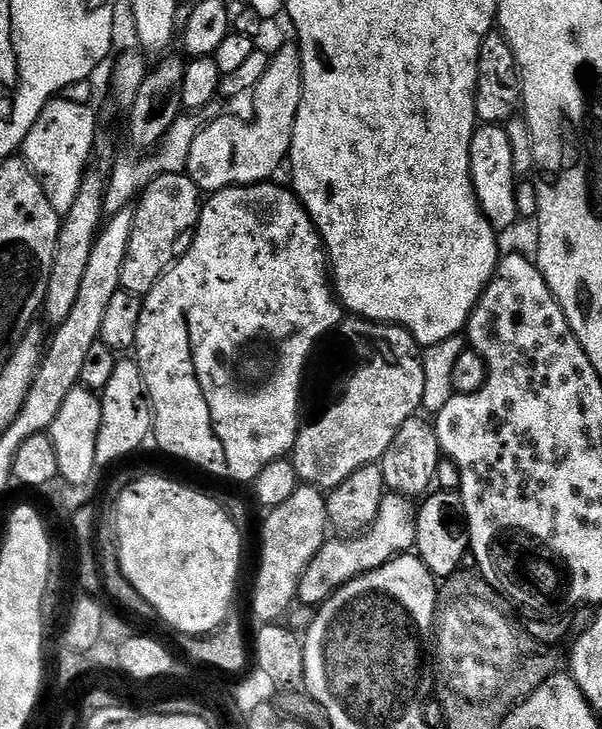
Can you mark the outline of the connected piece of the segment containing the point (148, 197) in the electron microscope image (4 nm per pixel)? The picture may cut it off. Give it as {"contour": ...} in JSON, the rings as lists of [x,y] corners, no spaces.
{"contour":[[[165,172],[148,185],[139,204],[140,209],[136,208],[134,212],[133,236],[122,268],[120,285],[123,291],[143,298],[167,274],[168,269],[192,249],[196,228],[200,224],[202,193],[187,174]]]}

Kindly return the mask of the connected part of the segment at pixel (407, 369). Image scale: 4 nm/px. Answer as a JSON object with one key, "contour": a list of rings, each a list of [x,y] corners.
{"contour":[[[363,318],[355,323],[359,344],[370,362],[368,371],[357,375],[347,395],[303,429],[290,453],[299,479],[321,490],[337,488],[355,472],[381,461],[399,428],[417,415],[424,403],[424,357],[411,332],[395,324],[377,324]]]}

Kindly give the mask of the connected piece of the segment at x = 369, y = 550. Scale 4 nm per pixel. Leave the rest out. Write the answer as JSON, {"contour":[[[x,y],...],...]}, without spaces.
{"contour":[[[385,495],[378,518],[367,532],[351,538],[328,538],[325,541],[300,579],[299,599],[311,606],[319,606],[330,599],[343,584],[348,584],[370,570],[378,570],[378,566],[390,562],[395,556],[411,553],[416,546],[417,511],[417,505],[409,497]]]}

